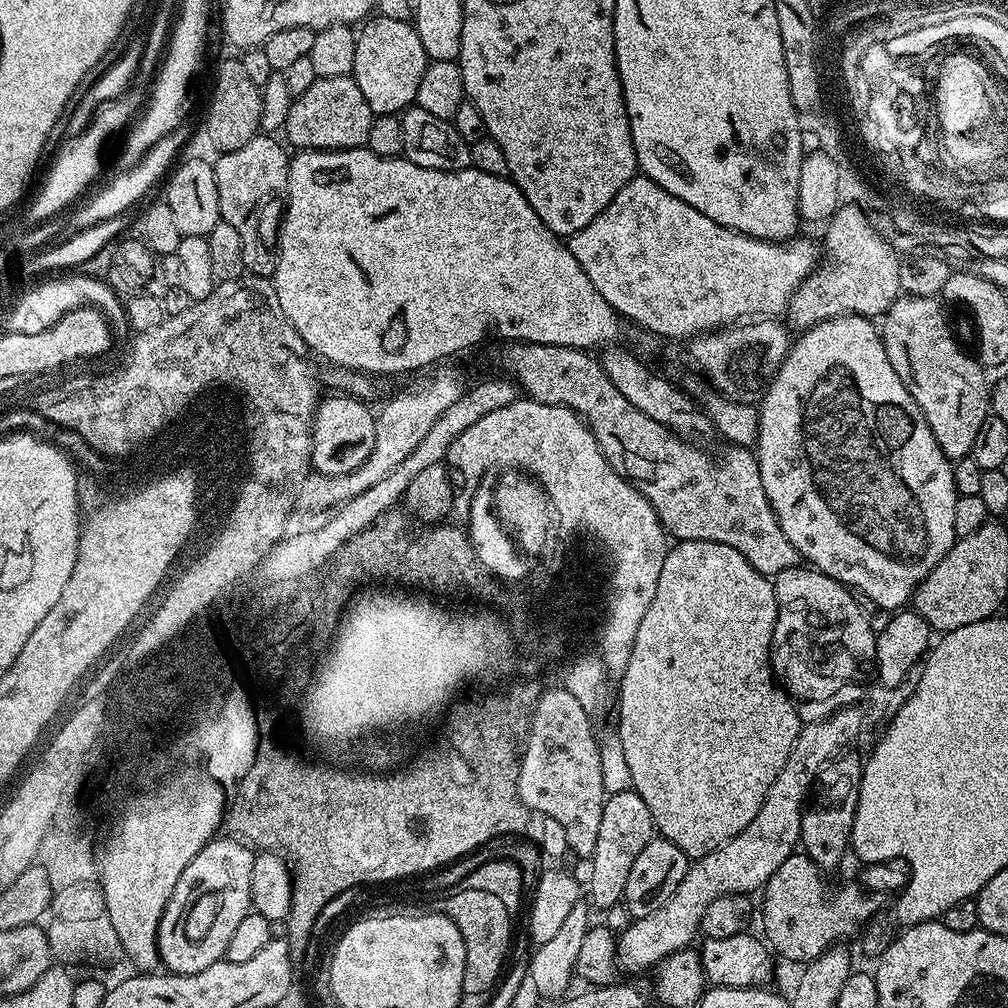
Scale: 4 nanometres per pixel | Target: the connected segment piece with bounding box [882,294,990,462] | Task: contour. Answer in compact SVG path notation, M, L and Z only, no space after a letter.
M897 296L883 317L882 335L890 366L894 366L894 374L902 378L902 386L906 386L910 398L914 398L922 410L942 454L955 462L971 457L974 438L978 438L978 430L982 430L982 422L986 422L990 414L990 384L984 381L986 372L979 359L972 354L967 356L960 349L959 342L952 337L948 320L940 313L939 303L941 304L939 299L930 296Z

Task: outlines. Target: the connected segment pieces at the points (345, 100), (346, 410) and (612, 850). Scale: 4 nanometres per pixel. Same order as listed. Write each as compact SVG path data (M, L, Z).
M351 76L319 77L302 95L293 99L290 112L286 114L283 135L288 135L287 143L296 150L343 150L345 148L362 148L367 145L370 126L374 114L362 94L356 81Z
M328 394L319 401L316 412L312 418L312 449L311 449L311 467L321 476L341 476L355 472L362 462L370 454L376 437L376 422L373 416L367 410L367 403L363 400L357 400L355 396L346 396L343 394Z
M631 790L608 796L604 801L602 822L598 825L598 842L594 846L594 854L590 858L592 877L586 880L586 892L592 895L590 904L593 909L603 910L621 903L626 890L626 878L630 878L630 866L634 866L634 858L642 851L646 842L654 839L654 825L650 810L646 810L646 802Z

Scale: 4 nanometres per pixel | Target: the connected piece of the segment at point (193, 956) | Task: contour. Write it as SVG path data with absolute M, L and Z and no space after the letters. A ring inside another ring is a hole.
M213 838L209 840L208 845L202 850L198 850L198 854L186 866L186 870L182 870L182 874L176 883L176 889L172 891L172 896L168 899L166 910L160 919L160 929L156 931L156 948L160 951L160 964L163 965L169 973L178 976L189 976L190 974L198 974L202 970L206 970L206 966L214 966L214 962L224 959L226 954L226 946L230 946L230 938L234 934L234 929L242 922L242 918L246 918L248 912L253 911L252 895L250 894L250 874L252 873L252 861L254 852L249 845L235 838Z

